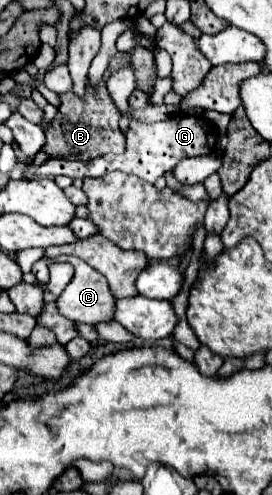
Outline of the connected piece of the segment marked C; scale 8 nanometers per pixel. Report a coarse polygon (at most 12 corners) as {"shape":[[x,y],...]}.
{"shape":[[75,256],[75,276],[57,298],[81,324],[111,322],[115,298],[103,274]]}

